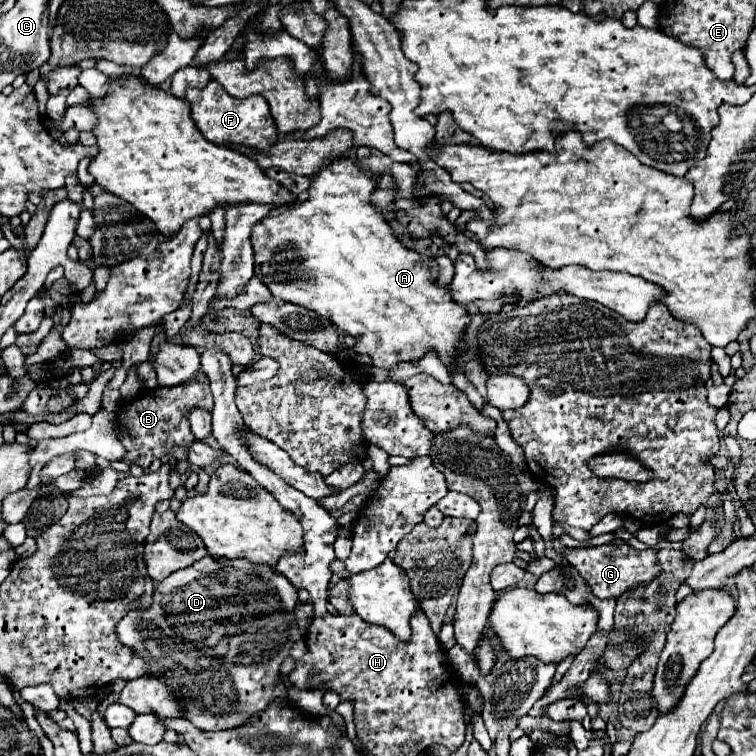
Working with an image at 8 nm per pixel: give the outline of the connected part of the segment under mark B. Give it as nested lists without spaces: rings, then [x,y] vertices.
[[[198,371],[188,381],[176,387],[156,387],[154,391],[140,391],[136,397],[128,401],[120,401],[118,405],[118,439],[124,445],[126,453],[122,457],[124,463],[136,463],[142,469],[150,467],[154,459],[162,459],[164,455],[172,455],[178,461],[176,471],[182,475],[188,463],[188,447],[194,443],[194,435],[188,423],[190,409],[212,411],[214,399],[210,391],[210,381],[204,371]]]

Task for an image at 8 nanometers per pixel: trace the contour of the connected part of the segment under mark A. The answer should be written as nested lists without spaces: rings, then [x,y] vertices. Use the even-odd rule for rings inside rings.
[[[338,159],[338,163],[324,167],[312,177],[308,201],[296,203],[288,213],[262,219],[254,225],[252,247],[256,277],[266,283],[272,295],[312,309],[344,333],[350,333],[357,339],[354,351],[370,355],[376,367],[392,369],[404,361],[416,363],[428,351],[436,351],[446,367],[456,365],[460,361],[458,349],[462,347],[470,313],[452,299],[448,287],[436,285],[434,263],[418,251],[410,251],[396,239],[384,215],[370,203],[370,193],[376,187],[378,181],[350,159]]]

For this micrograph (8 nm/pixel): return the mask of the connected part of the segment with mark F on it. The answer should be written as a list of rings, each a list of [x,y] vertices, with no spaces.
[[[210,81],[202,91],[196,101],[190,103],[192,107],[192,119],[196,127],[202,131],[202,135],[218,145],[228,145],[228,143],[244,143],[250,147],[266,149],[274,139],[278,139],[278,129],[276,123],[270,115],[268,101],[262,95],[252,95],[246,99],[236,99],[228,95],[216,81]]]

